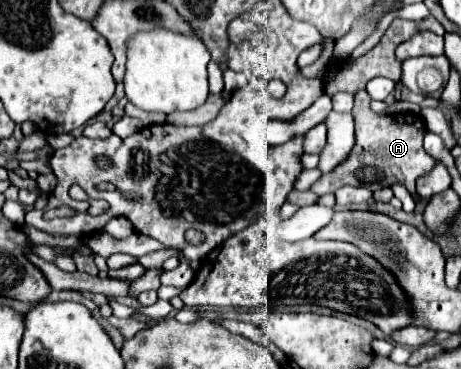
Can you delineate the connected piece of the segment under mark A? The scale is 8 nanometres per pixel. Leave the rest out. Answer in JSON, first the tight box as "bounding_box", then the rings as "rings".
{"bounding_box":[310,91,434,199],"rings":[[[358,91],[354,95],[352,115],[356,121],[356,143],[350,151],[348,161],[338,165],[334,171],[322,175],[310,189],[316,195],[326,195],[326,193],[334,193],[342,185],[370,187],[372,191],[378,191],[384,189],[386,185],[400,183],[414,195],[414,199],[418,199],[414,189],[416,179],[434,169],[434,157],[430,157],[422,147],[422,137],[424,137],[422,119],[414,113],[376,115],[370,109],[370,95],[366,91]]]}

